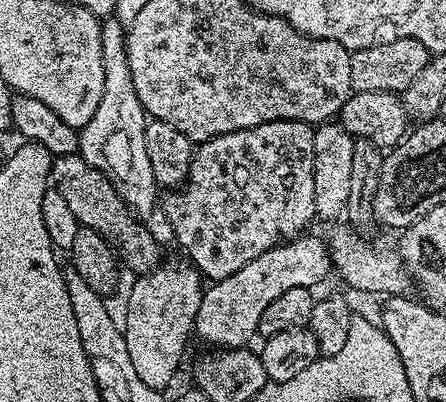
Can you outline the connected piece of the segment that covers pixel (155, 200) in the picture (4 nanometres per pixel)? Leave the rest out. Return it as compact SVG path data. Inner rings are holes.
M117 19L102 21L100 31L100 55L104 55L104 95L100 99L100 107L96 107L96 115L88 119L83 129L78 130L78 156L100 171L116 187L120 199L130 208L130 212L139 219L146 219L160 201L160 187L152 175L152 163L148 163L148 147L144 147L144 131L148 114L140 99L136 99L136 87L132 84L132 70L128 67L128 51L123 22Z

